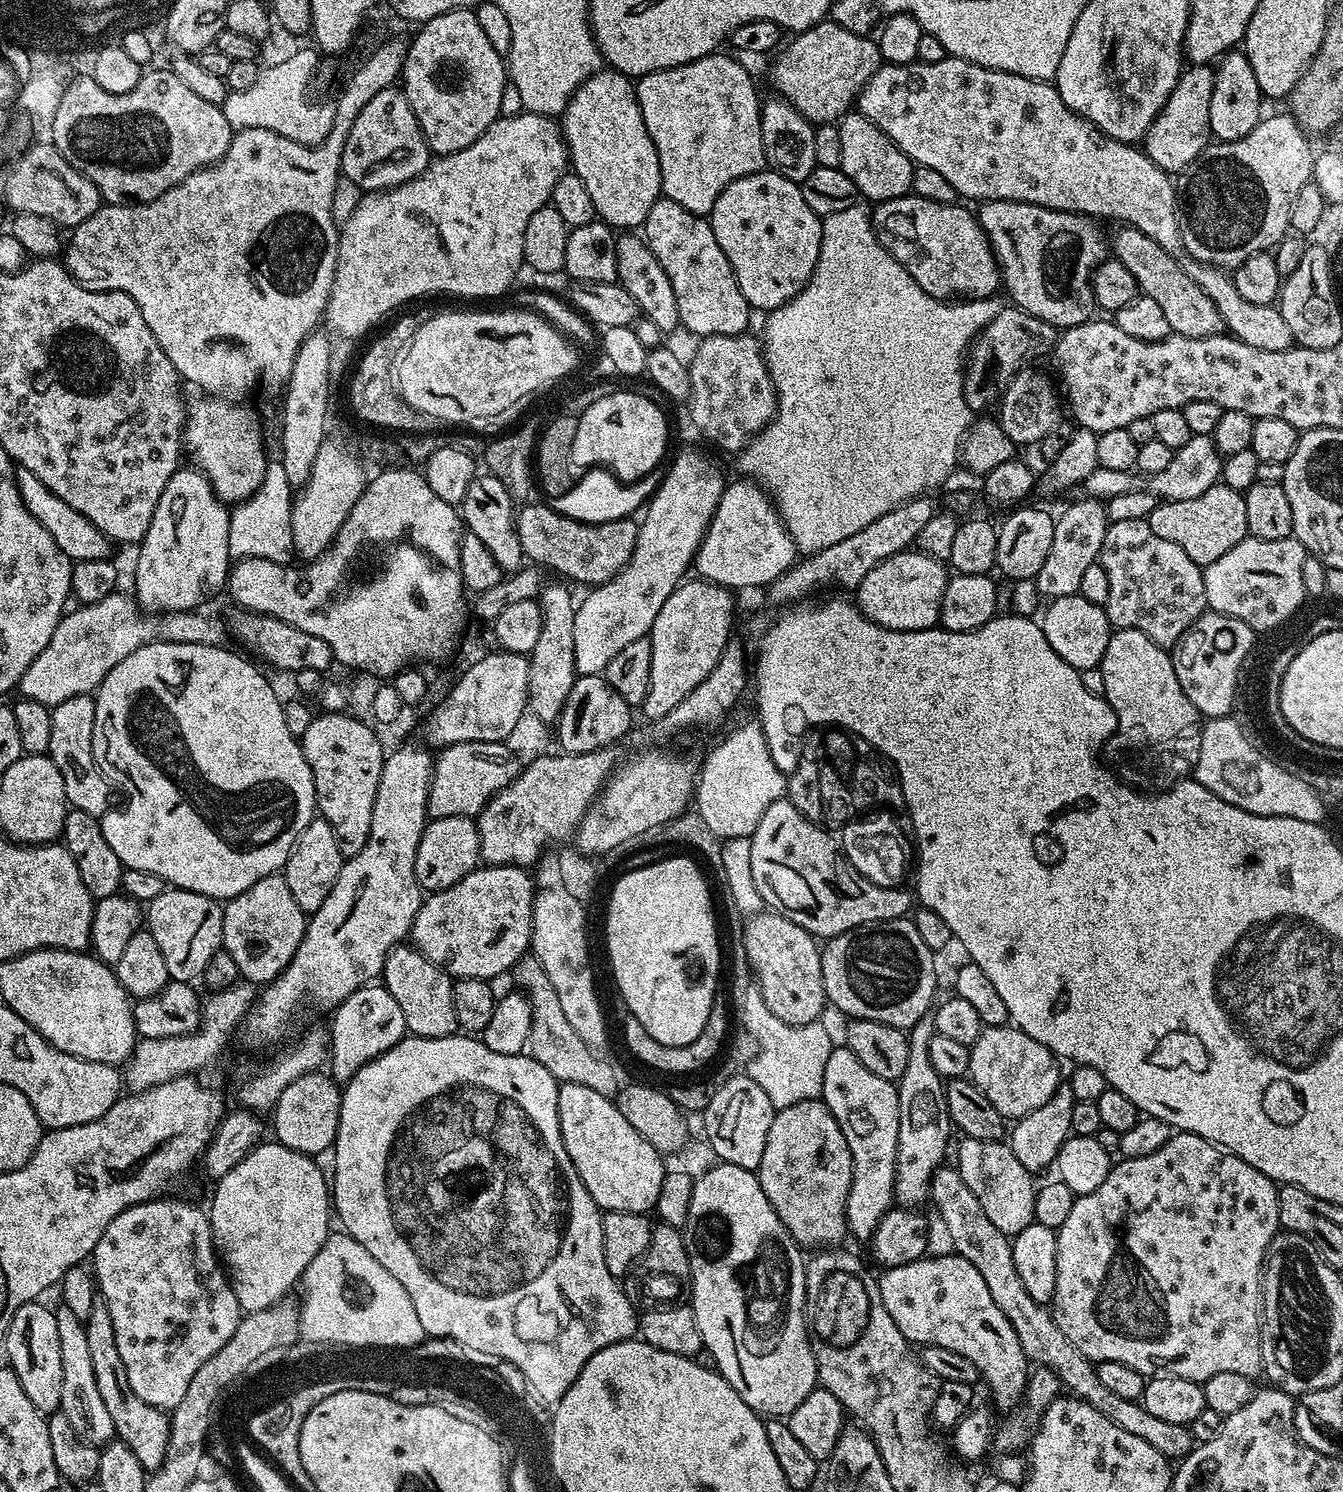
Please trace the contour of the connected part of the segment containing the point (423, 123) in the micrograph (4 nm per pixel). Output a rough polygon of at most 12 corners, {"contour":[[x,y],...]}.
{"contour":[[467,8],[423,21],[404,97],[437,157],[502,115],[506,60]]}

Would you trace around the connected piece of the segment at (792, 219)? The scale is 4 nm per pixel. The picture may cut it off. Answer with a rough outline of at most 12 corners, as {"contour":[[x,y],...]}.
{"contour":[[765,170],[730,182],[710,223],[749,309],[810,282],[822,220]]}

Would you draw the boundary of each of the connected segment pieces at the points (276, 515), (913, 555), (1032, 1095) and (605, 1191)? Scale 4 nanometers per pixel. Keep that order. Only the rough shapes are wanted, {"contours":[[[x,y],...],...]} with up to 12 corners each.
{"contours":[[[278,462],[230,512],[233,561],[291,565],[294,490]],[[919,550],[878,562],[854,589],[866,619],[940,623],[950,572]],[[985,1028],[968,1076],[1015,1122],[1062,1082],[1021,1028]],[[558,1087],[566,1154],[604,1212],[648,1214],[665,1157],[609,1097]]]}

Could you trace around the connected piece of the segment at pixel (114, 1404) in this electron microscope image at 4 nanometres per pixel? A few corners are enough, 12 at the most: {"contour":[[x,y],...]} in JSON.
{"contour":[[109,1301],[84,1319],[115,1439],[155,1472],[170,1440],[165,1409],[142,1402],[118,1354]]}

